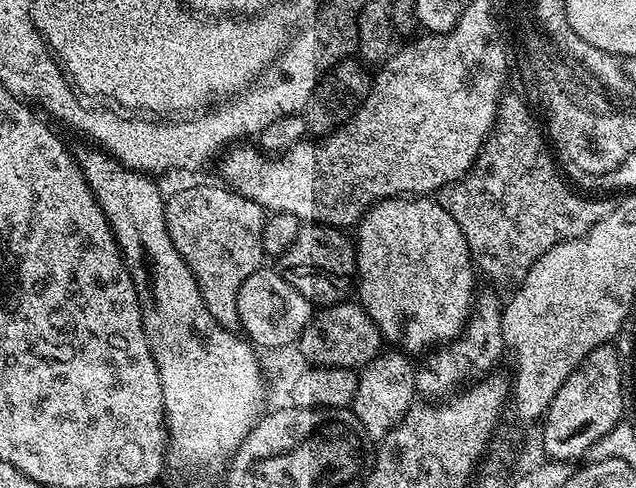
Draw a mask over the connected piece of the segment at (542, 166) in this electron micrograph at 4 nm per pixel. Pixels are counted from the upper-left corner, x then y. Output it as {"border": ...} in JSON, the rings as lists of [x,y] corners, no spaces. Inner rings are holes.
{"border":[[[504,92],[499,98],[500,112],[495,117],[495,127],[483,144],[475,165],[460,181],[441,187],[437,194],[439,205],[445,207],[445,211],[449,211],[453,219],[457,219],[457,227],[461,227],[465,243],[469,243],[471,259],[478,272],[482,276],[484,273],[489,280],[496,281],[499,285],[511,285],[510,287],[523,284],[529,267],[533,267],[533,263],[537,263],[537,259],[541,259],[545,251],[562,241],[583,237],[616,207],[614,200],[590,201],[587,198],[590,196],[580,195],[568,184],[541,132],[540,122],[526,115],[531,108],[529,101],[521,94]]]}

